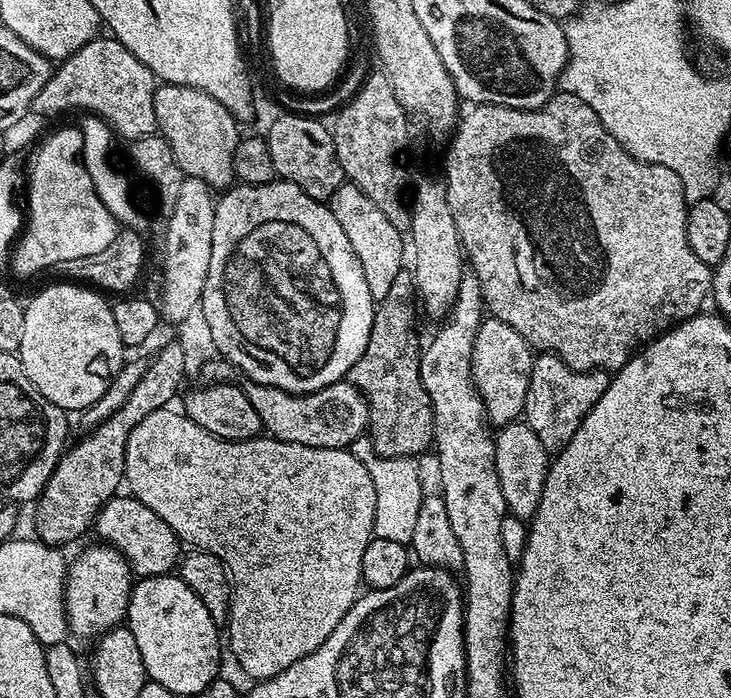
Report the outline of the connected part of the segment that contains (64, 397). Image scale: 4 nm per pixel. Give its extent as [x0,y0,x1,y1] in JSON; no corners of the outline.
[18,282,126,414]

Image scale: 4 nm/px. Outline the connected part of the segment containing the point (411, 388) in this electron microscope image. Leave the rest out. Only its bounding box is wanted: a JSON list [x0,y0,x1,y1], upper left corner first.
[346,270,434,458]

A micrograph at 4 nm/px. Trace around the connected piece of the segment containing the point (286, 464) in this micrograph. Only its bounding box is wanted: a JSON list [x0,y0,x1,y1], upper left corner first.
[124,407,376,682]

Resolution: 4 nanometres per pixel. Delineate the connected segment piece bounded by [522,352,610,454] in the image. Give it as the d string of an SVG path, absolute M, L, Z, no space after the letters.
M541 352L532 361L530 386L526 390L526 402L522 413L523 423L538 434L538 442L549 454L561 452L578 434L578 426L590 414L590 410L606 394L606 386L610 379L609 373L604 370L595 372L579 372L562 362L553 352Z

